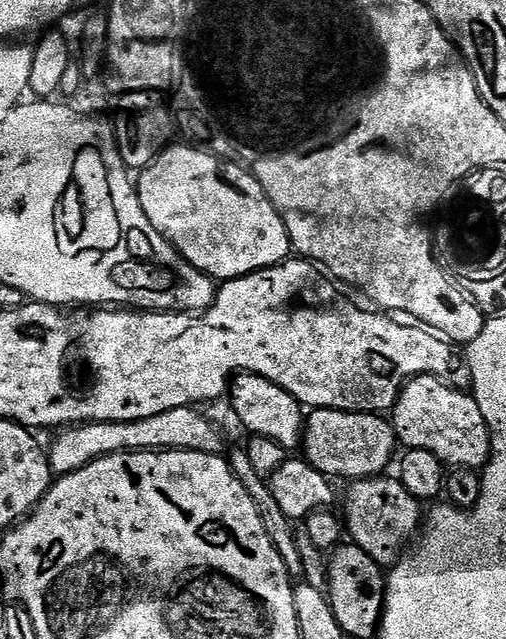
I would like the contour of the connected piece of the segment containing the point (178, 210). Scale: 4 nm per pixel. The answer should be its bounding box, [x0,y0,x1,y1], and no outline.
[135,145,294,281]

